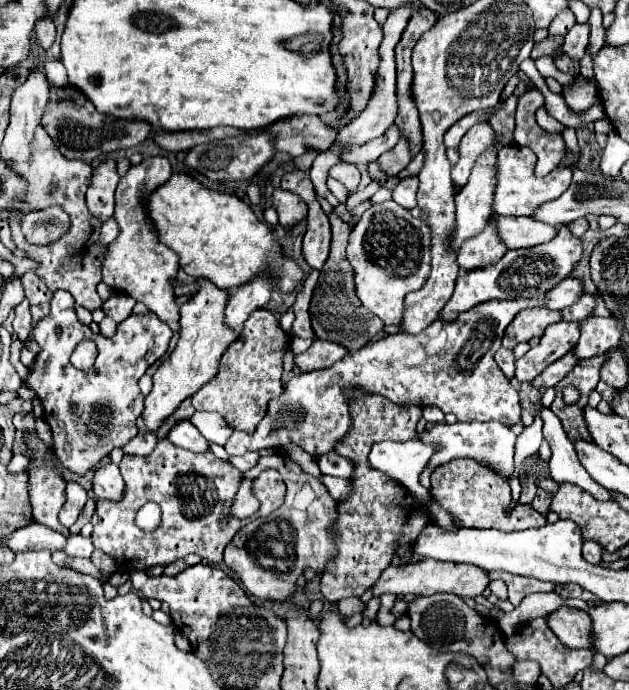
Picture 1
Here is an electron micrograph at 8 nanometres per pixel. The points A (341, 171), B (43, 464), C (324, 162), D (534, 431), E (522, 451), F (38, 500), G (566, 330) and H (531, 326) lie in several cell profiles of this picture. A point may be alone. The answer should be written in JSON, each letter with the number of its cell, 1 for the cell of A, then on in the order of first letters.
{"A":1,"B":2,"C":3,"D":4,"E":4,"F":2,"G":5,"H":6}

